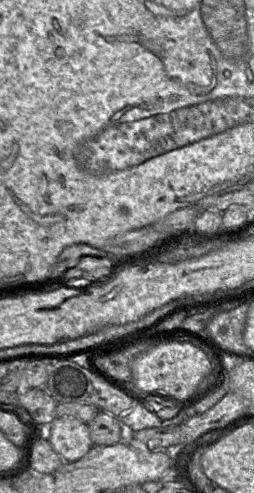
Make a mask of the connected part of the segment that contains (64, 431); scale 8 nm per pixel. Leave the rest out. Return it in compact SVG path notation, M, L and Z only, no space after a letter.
M56 417L46 426L46 437L64 462L76 462L94 446L89 425L74 417Z

